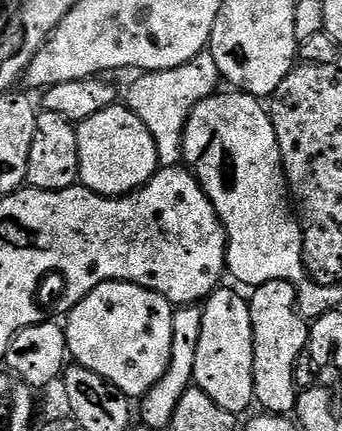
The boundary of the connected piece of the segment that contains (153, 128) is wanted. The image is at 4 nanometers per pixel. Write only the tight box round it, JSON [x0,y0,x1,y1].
[129,49,223,167]

